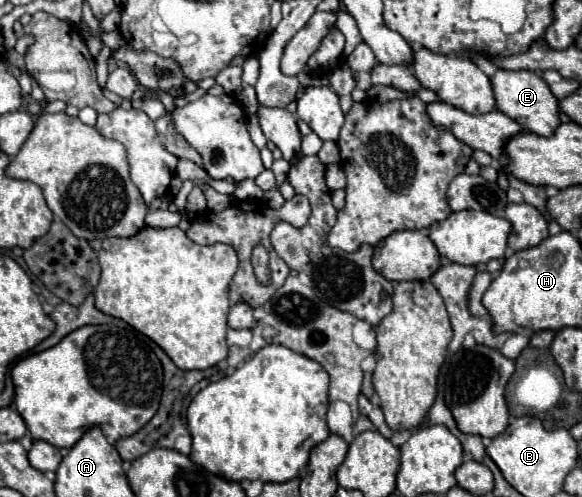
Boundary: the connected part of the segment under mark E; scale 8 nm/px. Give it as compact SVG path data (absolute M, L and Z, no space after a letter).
M499 68L491 76L493 92L495 92L495 108L515 122L523 126L527 132L535 132L539 136L551 136L553 130L559 126L559 110L557 98L551 94L549 86L531 70L503 70Z

